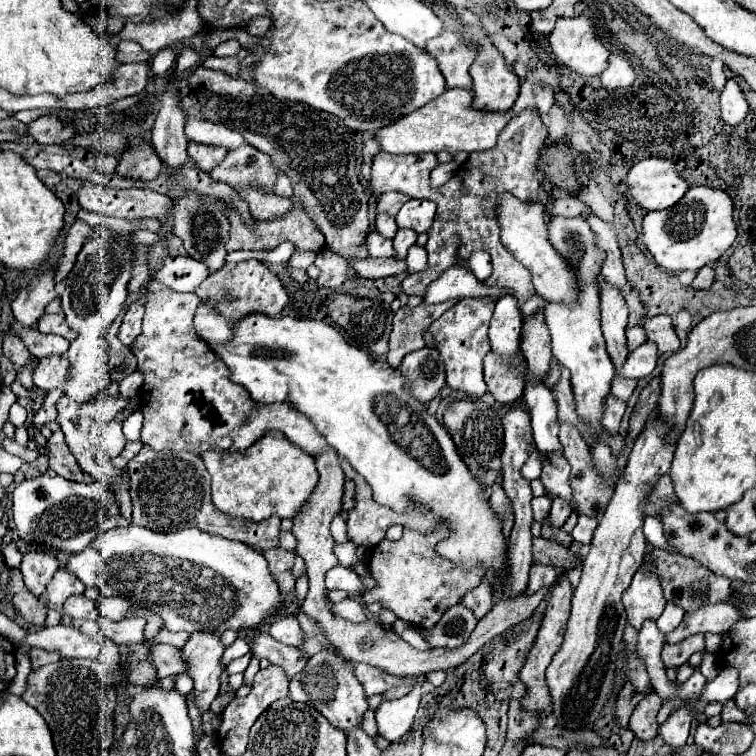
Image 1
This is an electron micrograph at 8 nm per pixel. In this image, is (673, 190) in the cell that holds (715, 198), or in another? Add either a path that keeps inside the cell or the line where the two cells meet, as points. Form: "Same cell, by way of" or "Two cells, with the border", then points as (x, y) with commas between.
Two cells, with the border (664, 209), (669, 209), (672, 208), (672, 205), (679, 204), (679, 202), (683, 200), (683, 198), (686, 196), (688, 189), (691, 188), (691, 186)

